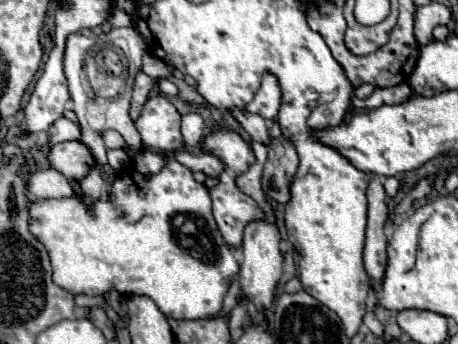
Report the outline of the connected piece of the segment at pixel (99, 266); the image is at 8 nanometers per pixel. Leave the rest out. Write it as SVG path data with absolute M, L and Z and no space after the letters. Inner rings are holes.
M170 159L164 165L164 169L158 175L152 175L150 179L144 179L144 177L140 177L134 171L122 173L122 177L116 183L112 183L112 187L110 187L110 199L106 199L104 203L98 201L94 207L86 207L80 199L72 199L72 197L70 199L34 201L32 203L32 211L30 211L30 231L48 247L50 261L52 261L52 267L54 267L54 283L60 285L62 289L66 289L66 291L70 291L74 295L80 295L80 293L84 293L84 295L102 295L102 293L108 293L110 289L118 289L122 295L132 295L132 293L136 293L136 295L148 295L166 317L174 317L174 319L206 319L210 315L216 315L222 309L222 301L224 301L224 295L226 295L232 279L238 275L238 261L234 259L232 249L224 243L224 239L222 239L222 235L220 235L220 231L216 227L216 221L212 217L212 200L209 189L206 189L200 183L196 183L194 177L192 177L192 171L186 169L184 165L180 165L174 159ZM176 213L182 213L188 219L204 219L206 227L200 225L198 235L182 233L178 227L172 225L172 219L174 219Z

